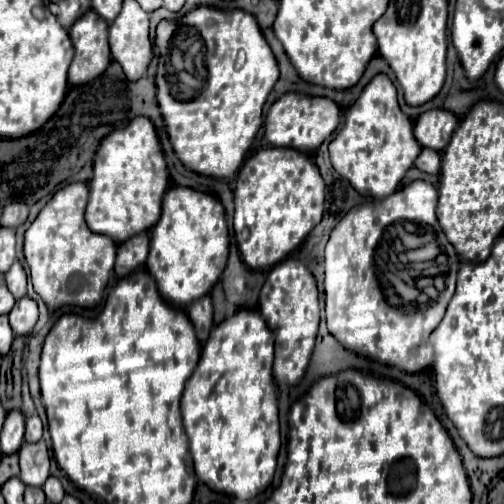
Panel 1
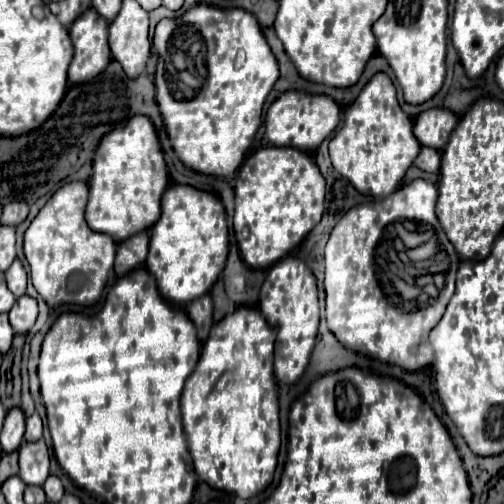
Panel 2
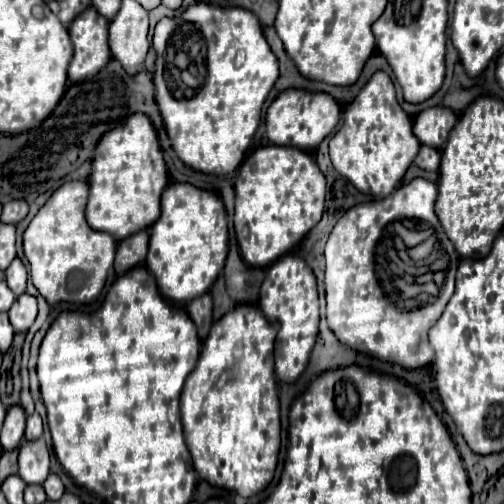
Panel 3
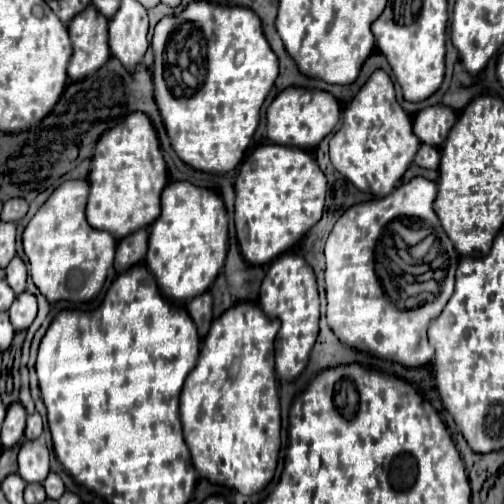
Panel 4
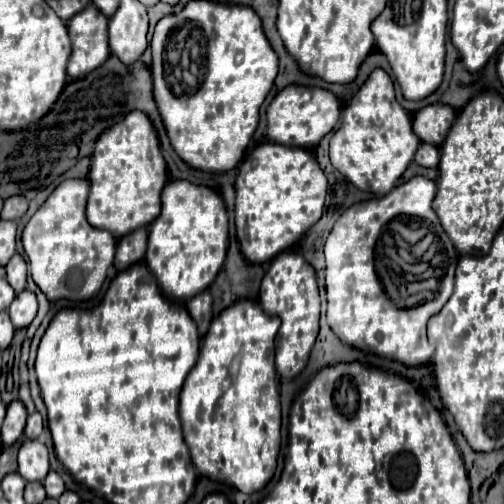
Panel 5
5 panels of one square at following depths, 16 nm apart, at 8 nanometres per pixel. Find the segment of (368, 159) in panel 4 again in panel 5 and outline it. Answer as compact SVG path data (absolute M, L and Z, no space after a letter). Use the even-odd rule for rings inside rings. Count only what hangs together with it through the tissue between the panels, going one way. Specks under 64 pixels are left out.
M376 68L344 108L342 124L330 138L330 160L342 176L356 184L356 188L386 196L412 162L418 146L420 138L412 132L410 116L396 102L390 76L382 68Z

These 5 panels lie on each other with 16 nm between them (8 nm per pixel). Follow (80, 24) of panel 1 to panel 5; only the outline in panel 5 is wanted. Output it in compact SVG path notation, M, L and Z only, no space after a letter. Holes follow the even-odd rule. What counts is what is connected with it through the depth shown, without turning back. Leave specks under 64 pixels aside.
M88 4L68 22L68 34L72 40L68 76L72 80L94 72L108 60L108 18L94 4Z

